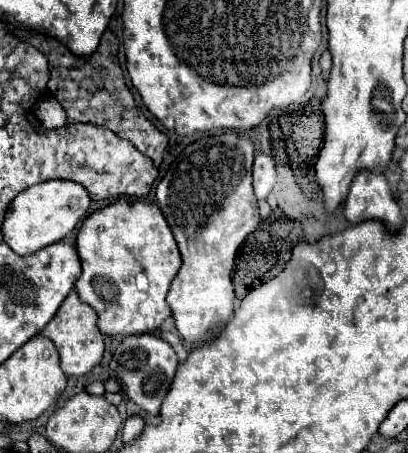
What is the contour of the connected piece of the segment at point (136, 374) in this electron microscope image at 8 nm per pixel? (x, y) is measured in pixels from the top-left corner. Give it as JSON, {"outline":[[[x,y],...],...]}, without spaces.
{"outline":[[[143,333],[143,335],[125,337],[119,343],[119,347],[115,349],[115,353],[111,357],[109,369],[111,369],[113,377],[123,385],[125,395],[133,403],[139,403],[139,407],[145,409],[145,413],[149,413],[149,415],[159,415],[161,401],[169,391],[177,365],[179,365],[177,355],[167,341],[163,341],[155,333]]]}

